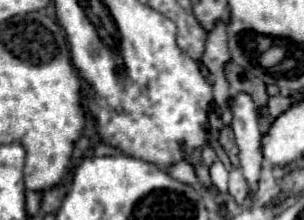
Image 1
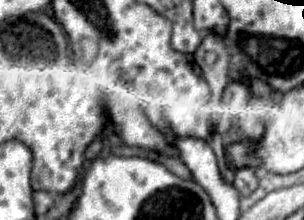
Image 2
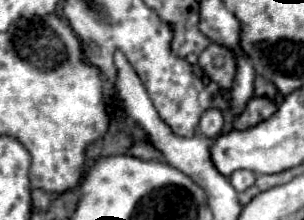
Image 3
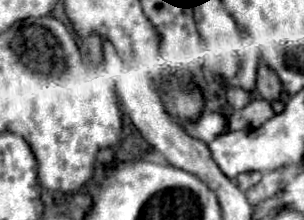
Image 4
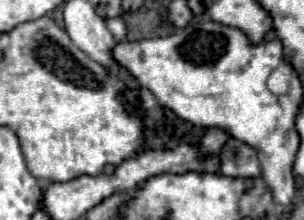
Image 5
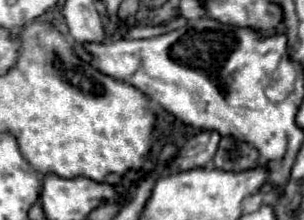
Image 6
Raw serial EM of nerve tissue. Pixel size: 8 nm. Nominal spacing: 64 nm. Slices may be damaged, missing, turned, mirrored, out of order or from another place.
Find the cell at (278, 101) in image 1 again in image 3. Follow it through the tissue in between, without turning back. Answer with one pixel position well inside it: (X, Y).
(258, 110)

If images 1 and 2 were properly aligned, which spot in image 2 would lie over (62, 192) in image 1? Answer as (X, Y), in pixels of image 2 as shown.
(68, 194)

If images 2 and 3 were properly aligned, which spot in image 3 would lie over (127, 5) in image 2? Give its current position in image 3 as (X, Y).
(133, 7)

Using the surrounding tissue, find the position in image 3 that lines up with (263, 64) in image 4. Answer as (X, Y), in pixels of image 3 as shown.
(258, 66)

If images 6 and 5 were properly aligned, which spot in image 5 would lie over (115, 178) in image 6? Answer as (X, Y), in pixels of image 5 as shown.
(113, 175)

